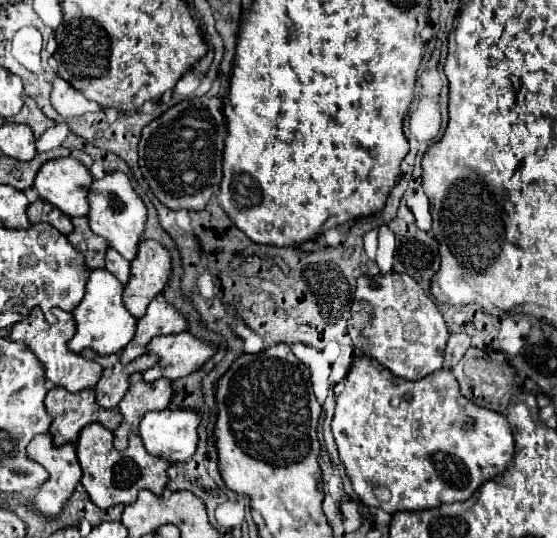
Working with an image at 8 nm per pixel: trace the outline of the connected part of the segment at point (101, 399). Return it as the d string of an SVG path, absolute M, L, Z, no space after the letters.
M83 350L81 352L83 358L93 360L97 364L101 364L103 372L99 382L95 384L95 398L97 404L105 410L113 410L117 408L117 404L123 400L127 388L129 388L129 376L135 372L143 372L147 368L151 368L155 364L155 358L151 358L151 354L143 354L139 358L135 358L129 364L121 364L117 354L111 356L97 356L93 350Z

